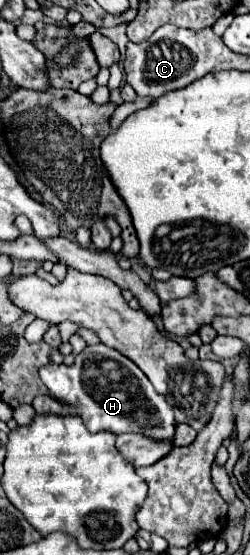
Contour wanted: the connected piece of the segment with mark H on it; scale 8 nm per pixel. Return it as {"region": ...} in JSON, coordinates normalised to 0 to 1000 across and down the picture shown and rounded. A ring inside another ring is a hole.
{"region":[[[420,622],[332,629],[288,658],[180,658],[156,665],[156,679],[204,708],[204,719],[164,715],[172,741],[188,744],[308,748],[364,777],[428,773],[460,784],[572,780],[684,791],[700,780],[700,748],[660,715],[612,701],[604,686],[524,647]],[[236,723],[260,723],[268,730]]]}

